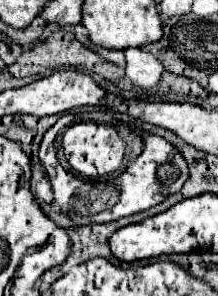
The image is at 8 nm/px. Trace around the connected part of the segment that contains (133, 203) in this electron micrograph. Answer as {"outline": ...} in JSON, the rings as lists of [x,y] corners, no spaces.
{"outline":[[[61,120],[55,124],[47,136],[41,142],[39,158],[49,174],[49,182],[53,186],[55,204],[59,204],[61,212],[71,216],[75,224],[93,224],[93,222],[113,222],[123,216],[131,216],[137,212],[143,212],[159,202],[163,202],[167,196],[179,192],[189,176],[187,162],[183,160],[183,154],[169,144],[165,138],[157,134],[143,134],[143,152],[115,178],[103,178],[103,180],[83,180],[81,176],[65,170],[57,160],[57,148],[55,138],[65,128],[65,122]]]}

